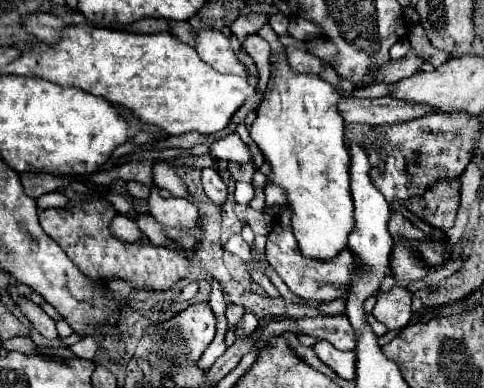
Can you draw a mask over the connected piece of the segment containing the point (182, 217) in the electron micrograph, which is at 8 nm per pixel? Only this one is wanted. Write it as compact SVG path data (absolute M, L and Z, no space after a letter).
M153 182L147 203L149 213L167 227L195 227L195 221L199 217L197 207L189 199L163 199L159 195L159 188Z

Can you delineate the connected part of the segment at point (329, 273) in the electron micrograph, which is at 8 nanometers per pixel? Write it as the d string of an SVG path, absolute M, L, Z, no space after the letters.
M289 207L275 219L273 229L267 235L267 261L277 271L277 275L283 279L283 283L289 287L291 293L311 301L333 301L339 297L347 297L351 289L351 279L365 271L349 247L345 247L339 255L331 259L311 259L301 255L297 239L293 235L293 227L291 227Z

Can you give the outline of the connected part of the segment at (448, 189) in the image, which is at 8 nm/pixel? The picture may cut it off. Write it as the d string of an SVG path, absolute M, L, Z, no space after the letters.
M451 179L439 181L433 183L433 187L429 187L423 197L409 199L403 205L411 213L429 221L433 227L447 231L455 223L455 215L459 209L459 189L453 187Z

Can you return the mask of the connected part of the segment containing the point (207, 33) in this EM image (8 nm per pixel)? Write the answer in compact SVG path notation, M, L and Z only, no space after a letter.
M213 27L195 29L195 49L199 57L205 63L211 63L211 67L215 67L217 71L237 73L247 77L245 67L239 63L239 59L235 57L229 45L229 37L225 37L219 29L213 29Z

